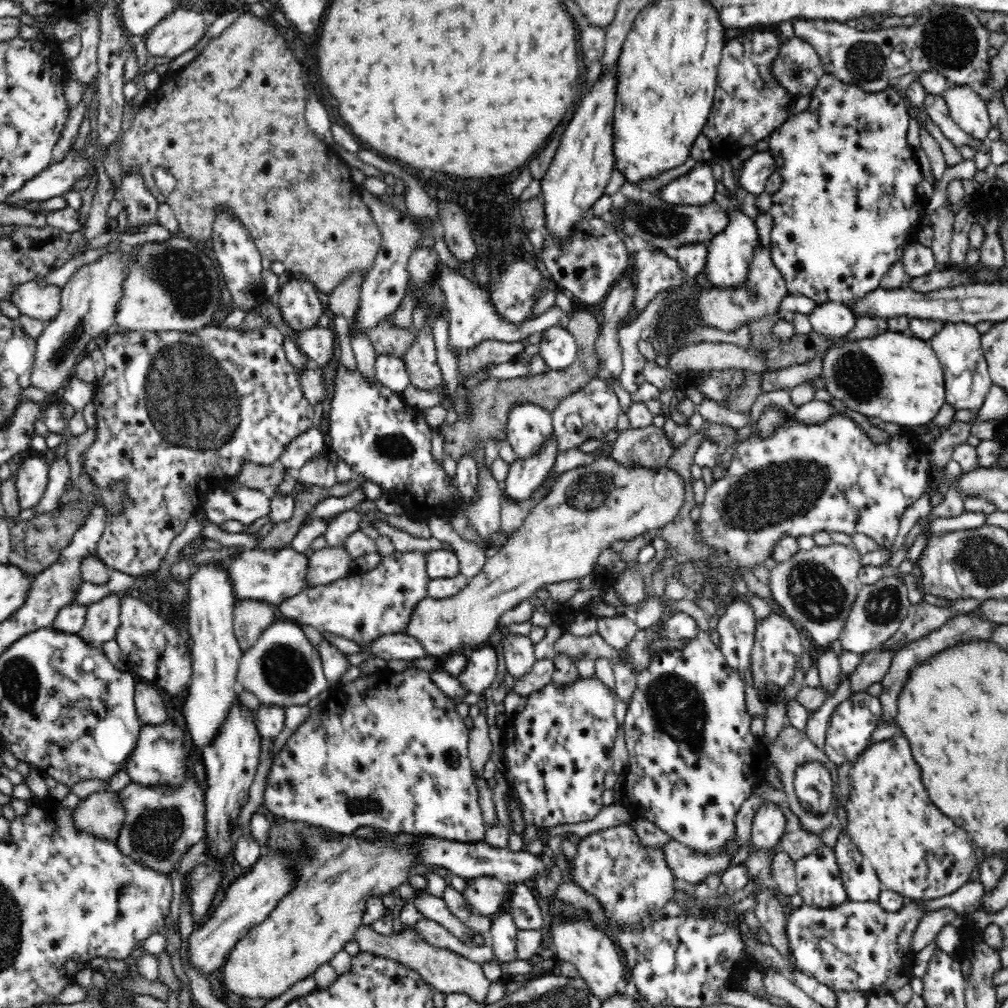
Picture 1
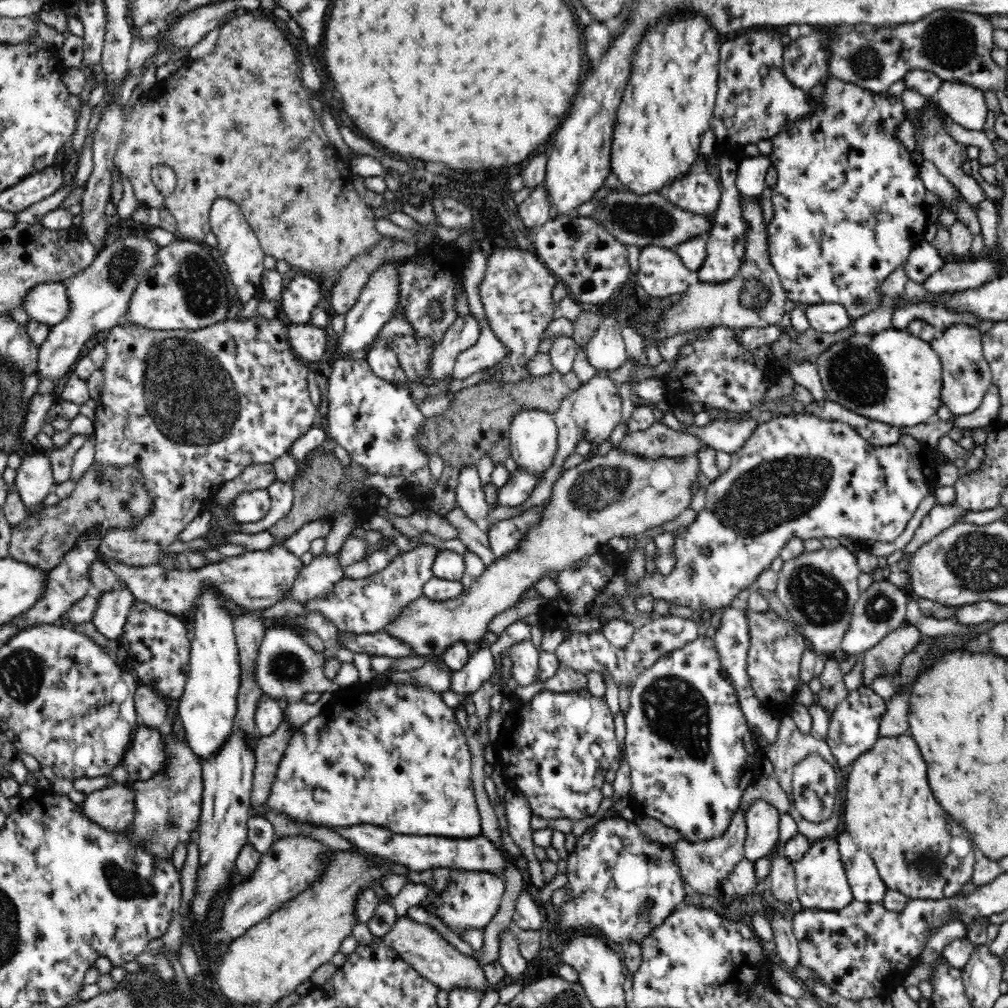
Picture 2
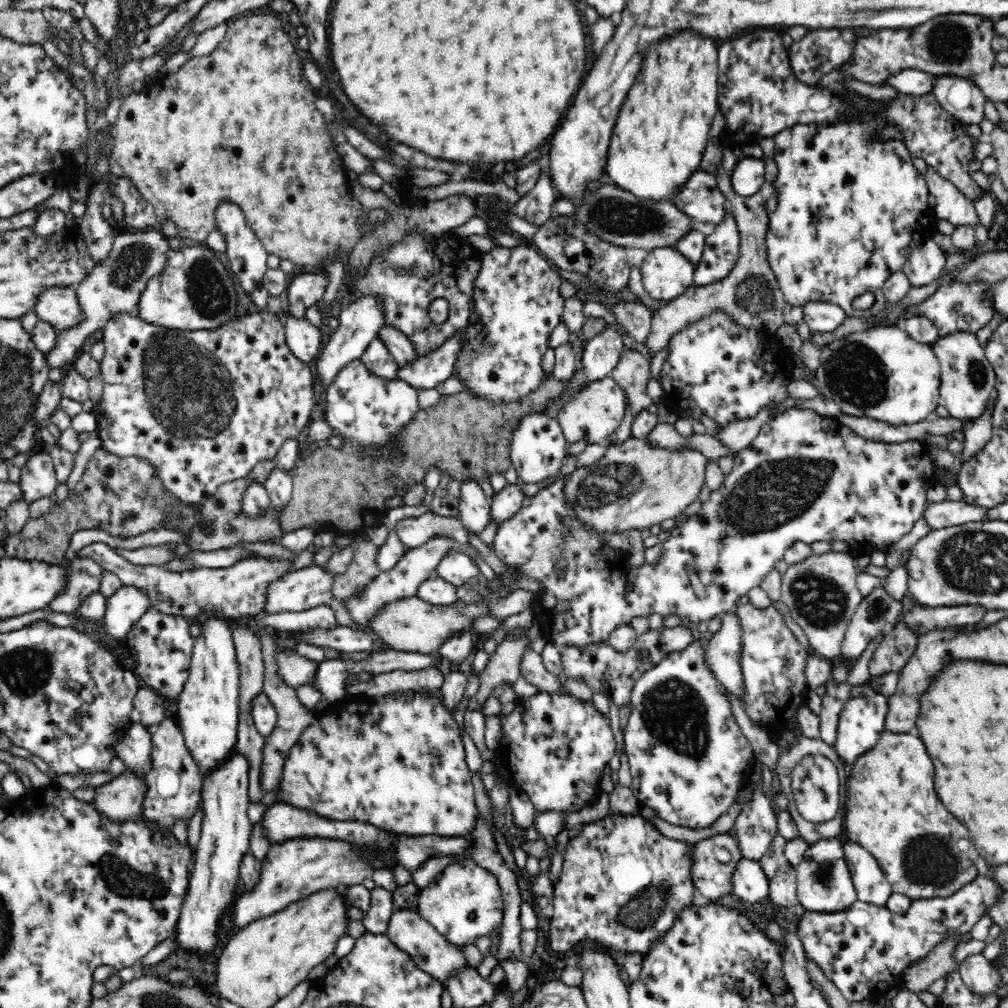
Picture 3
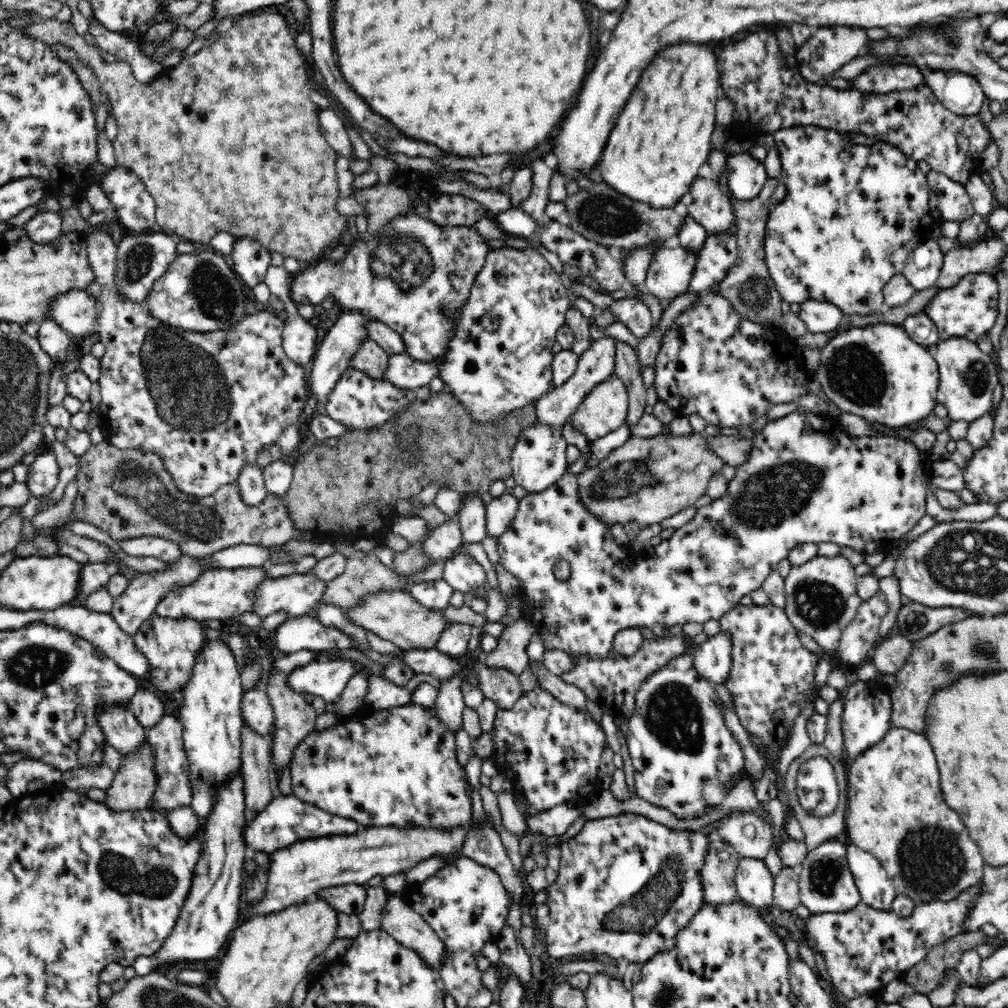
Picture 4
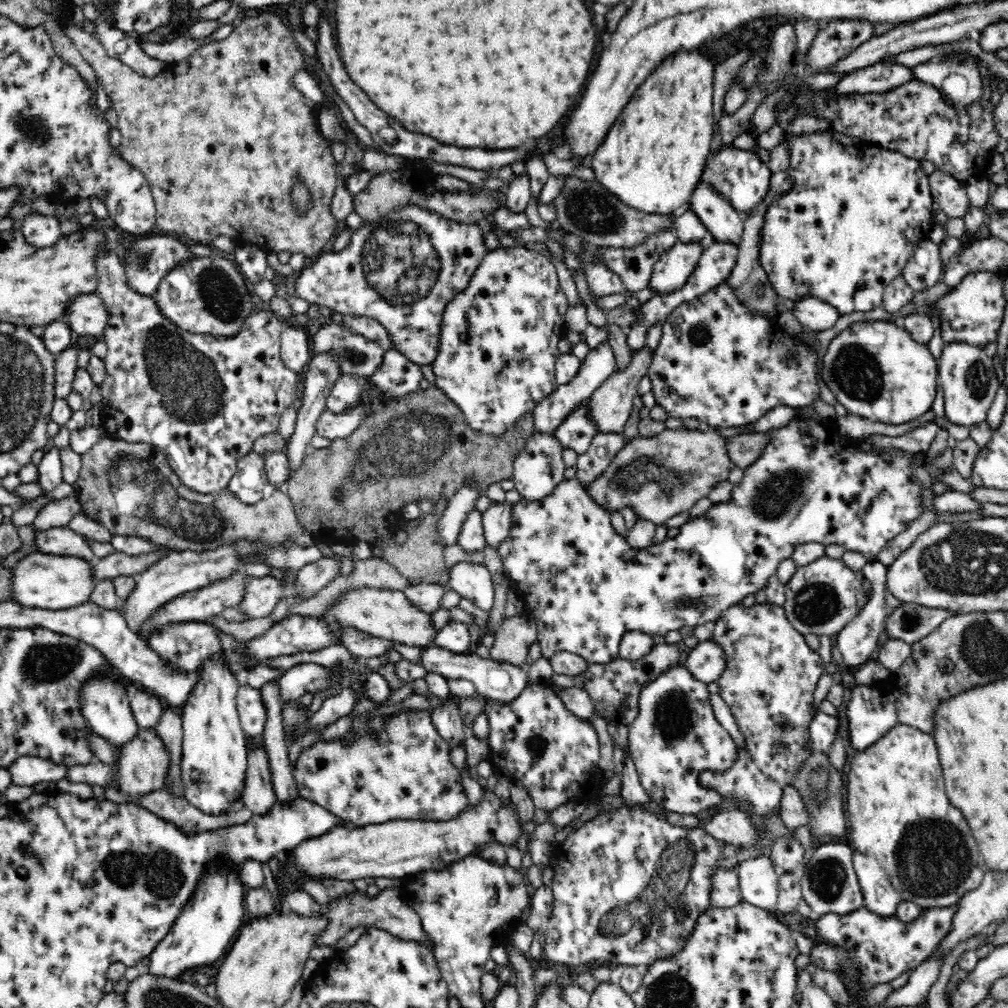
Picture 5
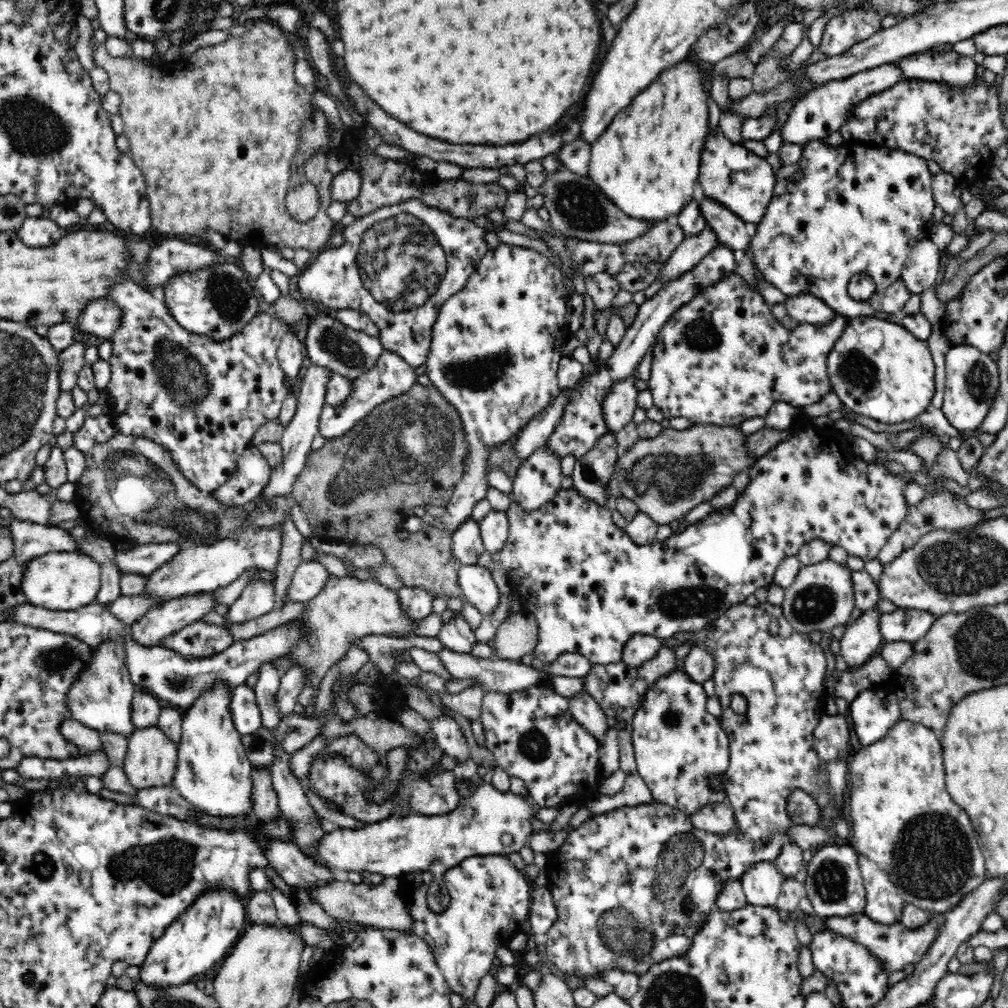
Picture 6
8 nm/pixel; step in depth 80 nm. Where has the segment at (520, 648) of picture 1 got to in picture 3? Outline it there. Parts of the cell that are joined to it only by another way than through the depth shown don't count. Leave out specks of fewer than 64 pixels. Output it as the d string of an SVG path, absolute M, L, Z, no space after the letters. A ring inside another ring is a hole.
M529 647L529 650L524 655L522 662L522 676L528 683L538 687L538 691L544 693L556 693L564 697L572 697L571 691L565 688L565 685L560 680L561 676L555 676L550 673L544 665L540 654L537 654Z

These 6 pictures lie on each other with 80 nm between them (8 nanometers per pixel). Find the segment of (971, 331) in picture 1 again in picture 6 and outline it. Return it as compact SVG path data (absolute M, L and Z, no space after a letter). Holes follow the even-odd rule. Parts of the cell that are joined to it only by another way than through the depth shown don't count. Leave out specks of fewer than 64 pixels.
M973 346L951 347L946 356L945 391L942 412L960 432L972 432L986 418L999 388L999 368L990 355Z

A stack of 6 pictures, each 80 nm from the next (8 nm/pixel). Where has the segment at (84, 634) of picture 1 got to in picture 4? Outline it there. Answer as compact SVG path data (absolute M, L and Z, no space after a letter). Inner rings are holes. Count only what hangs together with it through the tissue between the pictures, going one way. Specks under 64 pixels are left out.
M182 553L176 560L170 561L166 564L164 570L154 570L137 573L128 584L128 588L124 594L120 594L118 598L114 597L114 606L112 606L112 617L114 621L120 624L120 629L130 633L136 634L140 630L140 626L155 614L156 606L160 604L160 600L164 600L170 592L192 586L196 580L200 580L204 576L204 572L212 572L216 570L212 566L212 562L206 562L202 558Z

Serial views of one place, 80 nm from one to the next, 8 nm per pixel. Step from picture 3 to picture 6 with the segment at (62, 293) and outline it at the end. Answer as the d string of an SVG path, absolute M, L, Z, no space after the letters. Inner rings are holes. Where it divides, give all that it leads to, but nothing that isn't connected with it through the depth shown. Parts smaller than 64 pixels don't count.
M112 299L91 302L78 320L78 328L100 338L110 339L122 325L123 309Z

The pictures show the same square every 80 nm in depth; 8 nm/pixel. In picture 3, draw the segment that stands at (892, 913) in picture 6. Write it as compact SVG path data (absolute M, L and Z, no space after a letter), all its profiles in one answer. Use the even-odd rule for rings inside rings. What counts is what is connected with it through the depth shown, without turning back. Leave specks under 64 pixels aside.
M843 837L844 856L858 898L880 908L886 907L892 896L892 885L884 876L880 863L864 847Z

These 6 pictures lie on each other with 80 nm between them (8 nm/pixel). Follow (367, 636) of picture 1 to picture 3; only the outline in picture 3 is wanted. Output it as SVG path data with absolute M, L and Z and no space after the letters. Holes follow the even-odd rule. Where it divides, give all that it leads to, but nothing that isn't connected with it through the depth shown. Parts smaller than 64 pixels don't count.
M436 535L430 538L426 544L419 546L418 548L407 549L406 553L398 564L392 568L392 570L384 571L382 576L378 578L372 578L368 584L366 584L366 590L364 594L348 600L348 604L344 604L348 608L350 616L354 619L354 622L360 623L360 625L369 626L367 620L384 604L402 597L414 597L418 585L432 576L437 576L436 568L446 558L446 554L450 554L457 549L457 542L448 537L448 535Z

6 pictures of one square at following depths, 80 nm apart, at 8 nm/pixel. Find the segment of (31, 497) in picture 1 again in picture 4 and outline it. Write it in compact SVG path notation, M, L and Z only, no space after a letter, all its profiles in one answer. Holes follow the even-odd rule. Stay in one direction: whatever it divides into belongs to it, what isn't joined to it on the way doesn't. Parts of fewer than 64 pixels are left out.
M50 450L47 453L41 453L36 460L28 467L26 486L30 490L31 496L44 496L54 492L60 474L60 465L56 454Z

